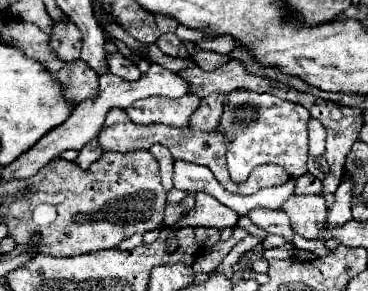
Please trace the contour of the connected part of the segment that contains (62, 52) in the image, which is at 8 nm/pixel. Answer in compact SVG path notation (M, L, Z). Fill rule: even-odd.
M56 22L50 30L50 48L60 60L72 62L80 58L82 48L82 34L72 22Z

